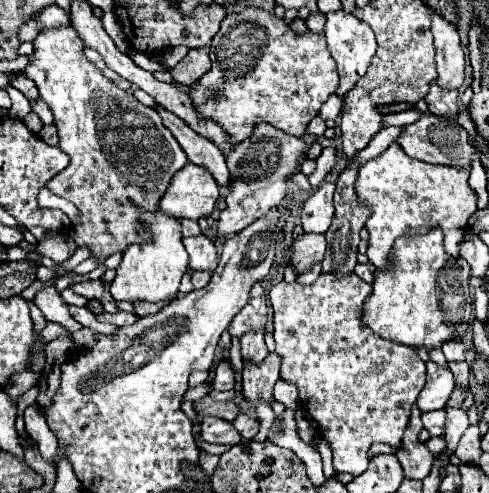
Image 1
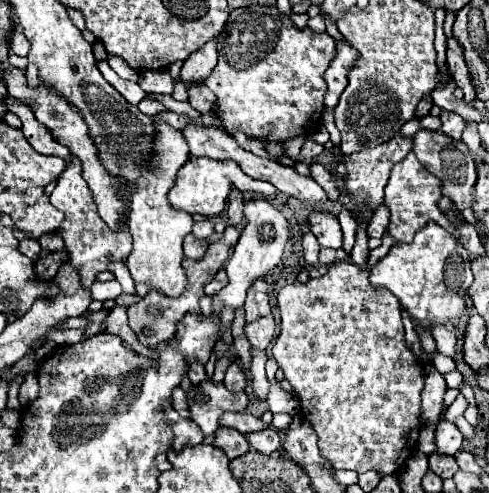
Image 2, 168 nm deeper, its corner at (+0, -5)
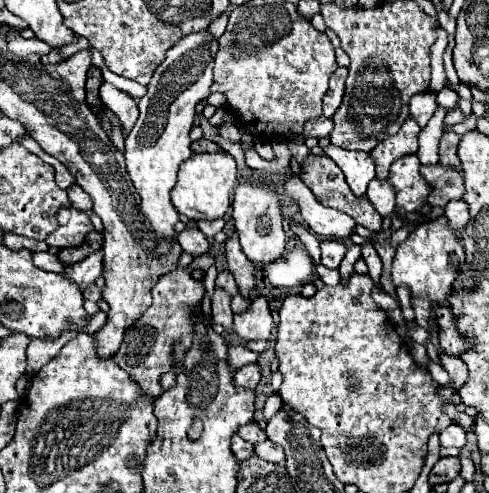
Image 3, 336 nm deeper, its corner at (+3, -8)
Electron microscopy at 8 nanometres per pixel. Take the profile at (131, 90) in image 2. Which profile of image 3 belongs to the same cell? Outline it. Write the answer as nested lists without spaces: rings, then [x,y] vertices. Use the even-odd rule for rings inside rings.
[[[102,82],[100,98],[102,98],[104,106],[120,118],[122,130],[124,130],[124,134],[128,134],[132,130],[132,126],[136,124],[136,120],[138,120],[138,106],[136,106],[134,98],[128,96],[126,92],[114,88],[108,82]]]

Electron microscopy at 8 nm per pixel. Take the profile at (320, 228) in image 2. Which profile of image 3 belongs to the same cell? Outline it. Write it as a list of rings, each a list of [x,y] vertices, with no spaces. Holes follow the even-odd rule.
[[[338,240],[320,242],[320,248],[322,248],[322,264],[326,268],[338,268],[342,258],[346,256],[346,246]]]

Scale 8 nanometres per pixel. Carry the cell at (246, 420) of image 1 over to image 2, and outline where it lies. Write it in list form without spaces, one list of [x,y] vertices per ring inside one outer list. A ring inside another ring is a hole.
[[[267,427],[267,429],[261,429],[261,433],[247,433],[245,435],[247,437],[247,441],[249,441],[249,445],[255,449],[255,451],[259,451],[259,453],[273,453],[273,451],[277,451],[279,449],[279,435],[277,435],[277,431],[273,429],[273,427]]]

